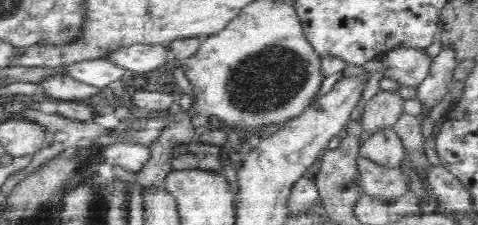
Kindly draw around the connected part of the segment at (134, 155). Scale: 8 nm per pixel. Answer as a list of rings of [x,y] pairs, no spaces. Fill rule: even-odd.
[[[114,143],[103,152],[104,162],[110,165],[121,165],[128,171],[140,172],[151,157],[148,144]]]

